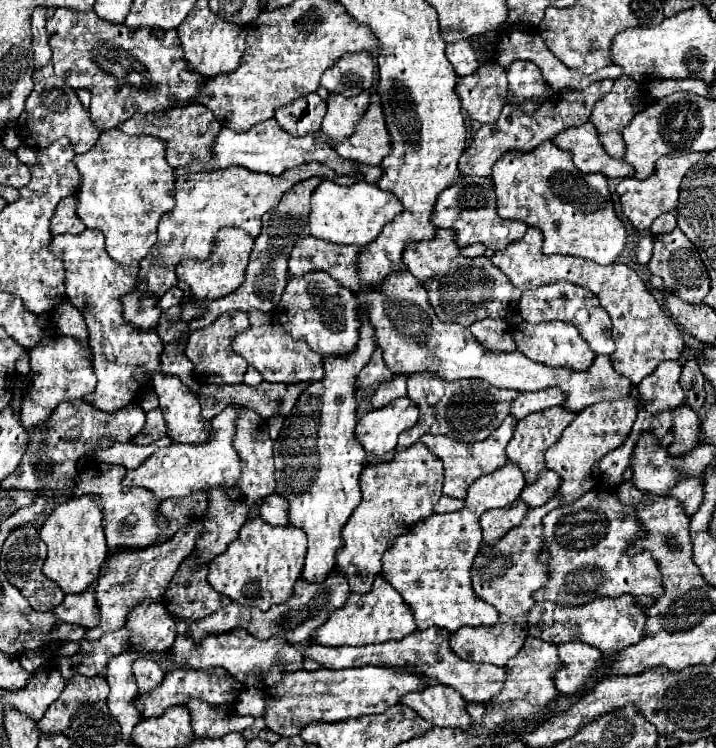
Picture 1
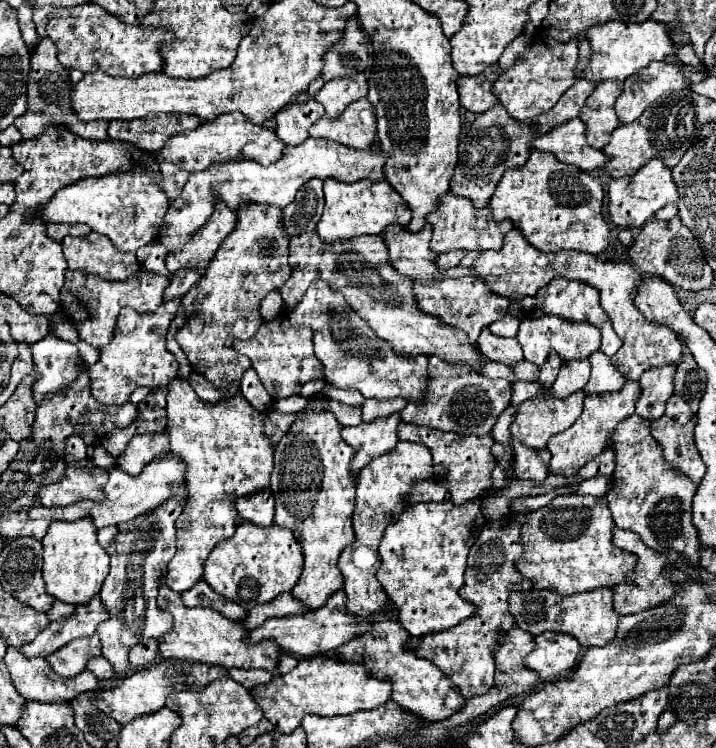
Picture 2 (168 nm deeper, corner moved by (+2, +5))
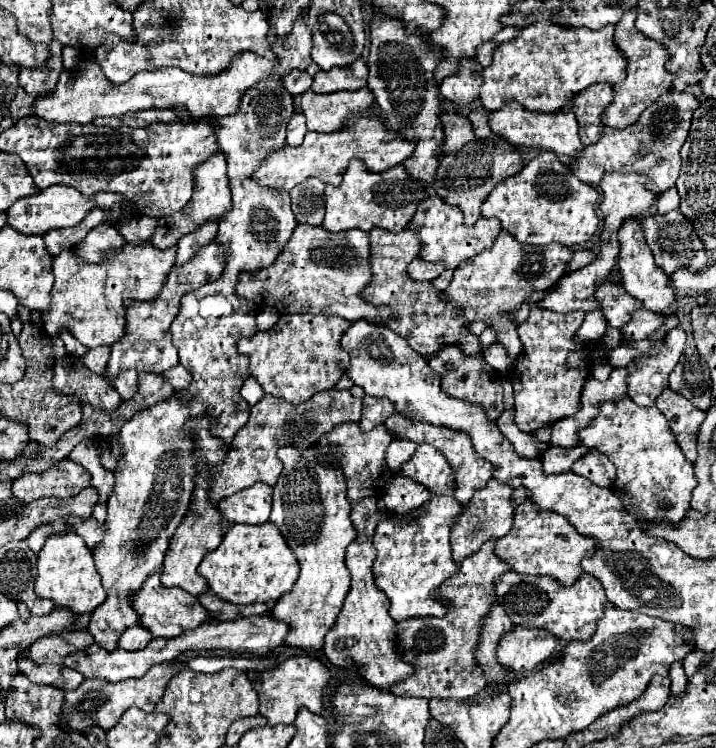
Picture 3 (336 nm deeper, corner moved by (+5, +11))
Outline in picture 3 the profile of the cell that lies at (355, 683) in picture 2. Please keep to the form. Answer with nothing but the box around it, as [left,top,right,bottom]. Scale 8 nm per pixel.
[248,655,330,725]

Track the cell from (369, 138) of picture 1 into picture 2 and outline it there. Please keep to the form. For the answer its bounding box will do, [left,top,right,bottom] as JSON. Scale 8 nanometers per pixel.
[311,99,375,151]

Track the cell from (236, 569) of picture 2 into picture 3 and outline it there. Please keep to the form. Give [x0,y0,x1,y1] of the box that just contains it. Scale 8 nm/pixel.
[198,523,298,605]

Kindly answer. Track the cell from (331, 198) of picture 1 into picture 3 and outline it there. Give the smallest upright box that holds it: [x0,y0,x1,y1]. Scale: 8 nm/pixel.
[322,159,426,233]

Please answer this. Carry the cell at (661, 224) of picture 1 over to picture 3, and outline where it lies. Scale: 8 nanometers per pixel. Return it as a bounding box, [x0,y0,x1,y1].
[658,187,680,213]

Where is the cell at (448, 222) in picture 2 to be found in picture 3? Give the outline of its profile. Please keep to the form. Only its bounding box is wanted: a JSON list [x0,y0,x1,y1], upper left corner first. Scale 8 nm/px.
[408,193,500,269]

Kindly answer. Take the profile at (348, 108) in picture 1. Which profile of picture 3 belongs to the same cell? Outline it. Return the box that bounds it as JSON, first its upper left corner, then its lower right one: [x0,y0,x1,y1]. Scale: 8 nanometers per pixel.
[312,59,368,93]

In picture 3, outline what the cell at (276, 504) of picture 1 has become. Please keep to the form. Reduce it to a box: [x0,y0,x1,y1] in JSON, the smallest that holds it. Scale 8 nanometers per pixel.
[218,483,272,523]

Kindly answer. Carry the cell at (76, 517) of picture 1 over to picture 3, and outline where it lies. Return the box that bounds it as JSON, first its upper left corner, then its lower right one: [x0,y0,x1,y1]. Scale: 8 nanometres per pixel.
[34,531,106,617]

